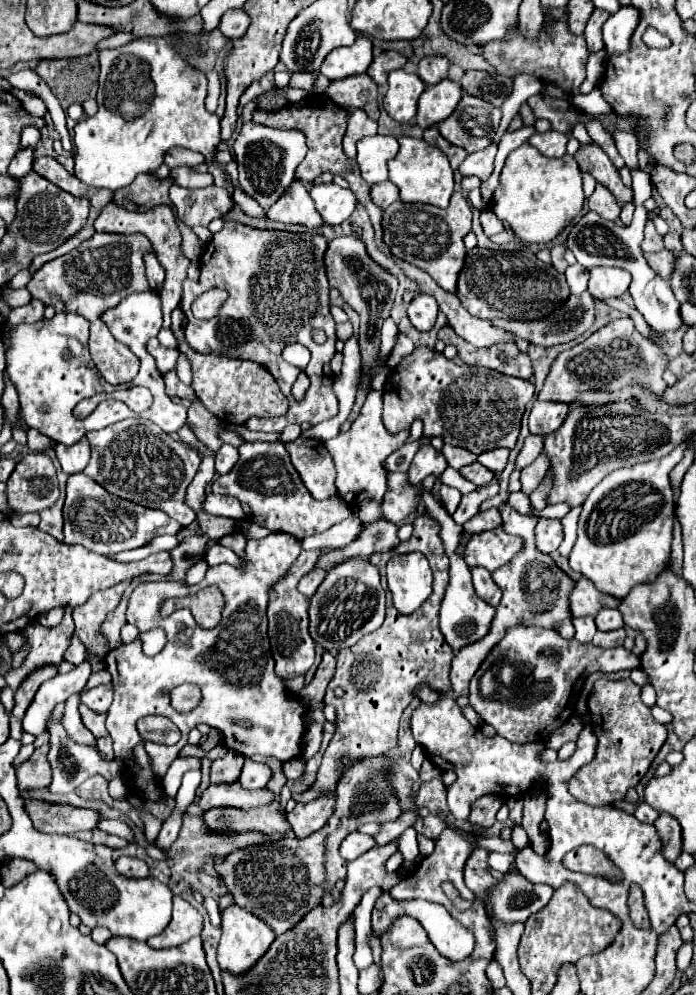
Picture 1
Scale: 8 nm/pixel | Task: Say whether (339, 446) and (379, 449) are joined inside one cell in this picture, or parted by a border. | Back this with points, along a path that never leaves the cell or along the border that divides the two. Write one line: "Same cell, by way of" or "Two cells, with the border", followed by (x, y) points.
Same cell, by way of (353, 447)

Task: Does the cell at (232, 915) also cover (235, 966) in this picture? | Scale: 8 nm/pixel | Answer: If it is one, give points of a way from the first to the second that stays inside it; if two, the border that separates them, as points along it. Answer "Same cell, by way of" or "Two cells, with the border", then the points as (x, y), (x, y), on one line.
Same cell, by way of (246, 940)

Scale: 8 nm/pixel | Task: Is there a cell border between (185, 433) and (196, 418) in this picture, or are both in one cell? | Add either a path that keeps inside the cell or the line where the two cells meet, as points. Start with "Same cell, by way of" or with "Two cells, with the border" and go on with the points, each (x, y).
Two cells, with the border (185, 425), (196, 433), (197, 440), (207, 446), (209, 450), (212, 450), (213, 454)

